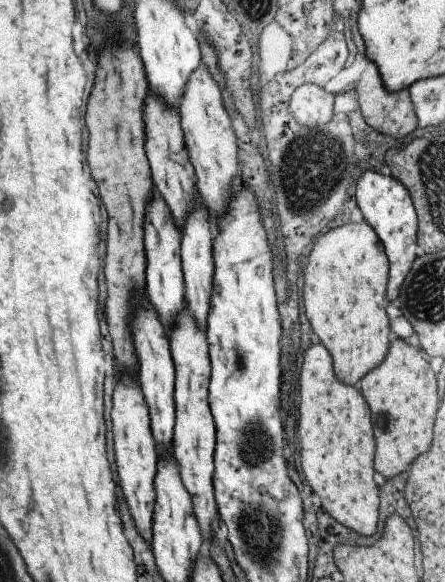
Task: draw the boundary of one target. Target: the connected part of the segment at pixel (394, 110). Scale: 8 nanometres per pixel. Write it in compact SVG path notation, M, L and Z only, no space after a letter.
M367 61L365 69L360 74L359 81L353 84L357 92L357 104L365 124L369 124L379 134L389 134L389 138L402 139L417 127L415 111L413 110L407 89L399 92L387 92L379 76L377 66Z

